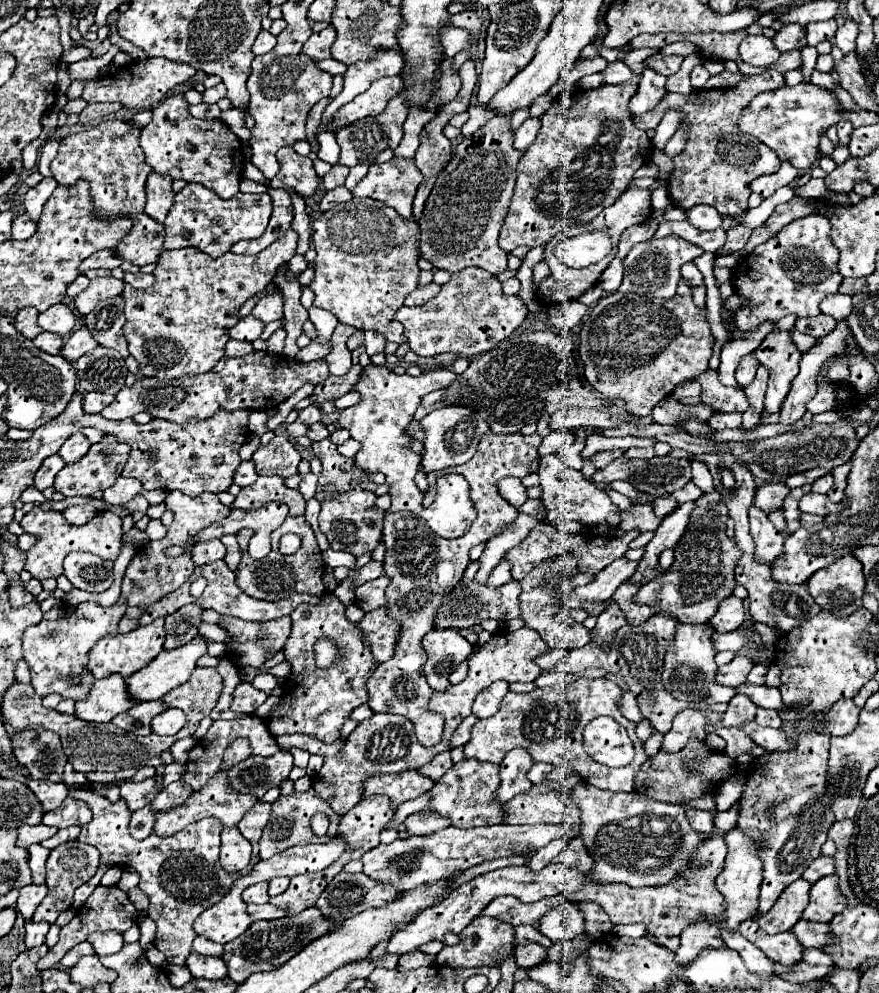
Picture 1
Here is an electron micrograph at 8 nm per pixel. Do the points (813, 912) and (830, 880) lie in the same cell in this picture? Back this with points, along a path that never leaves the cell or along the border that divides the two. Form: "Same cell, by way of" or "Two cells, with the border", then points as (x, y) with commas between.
Same cell, by way of (817, 907)

